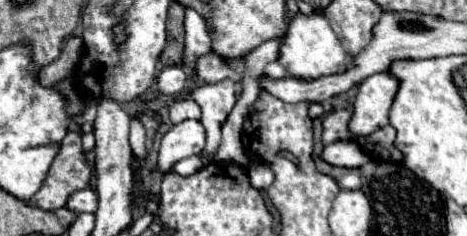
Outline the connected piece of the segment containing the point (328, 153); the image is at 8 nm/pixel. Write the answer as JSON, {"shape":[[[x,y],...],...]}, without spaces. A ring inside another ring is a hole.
{"shape":[[[339,140],[327,144],[323,148],[321,158],[333,166],[343,166],[343,168],[361,168],[369,162],[369,156],[355,140]]]}

